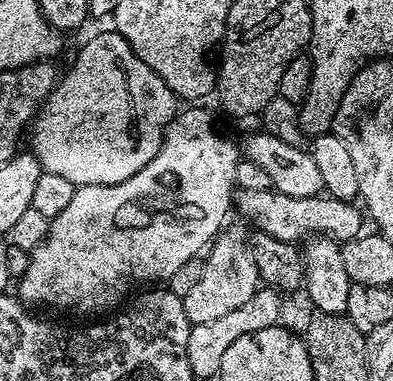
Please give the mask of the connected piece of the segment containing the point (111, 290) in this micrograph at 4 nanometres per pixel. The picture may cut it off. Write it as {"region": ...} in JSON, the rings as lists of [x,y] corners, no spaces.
{"region":[[[186,107],[175,113],[164,130],[162,146],[147,165],[140,167],[140,171],[132,175],[132,179],[124,179],[124,183],[115,185],[80,185],[75,188],[68,207],[64,207],[64,211],[60,211],[60,215],[51,220],[48,235],[32,251],[38,256],[38,307],[51,305],[54,309],[71,309],[74,313],[109,314],[123,304],[122,296],[133,285],[145,286],[147,283],[169,282],[170,277],[176,275],[177,269],[184,267],[184,263],[195,260],[223,232],[222,224],[225,223],[226,216],[232,213],[232,196],[236,190],[234,176],[240,160],[240,149],[237,144],[233,145],[228,138],[221,137],[214,130],[214,121],[210,118],[208,110],[198,108],[202,107]]]}

